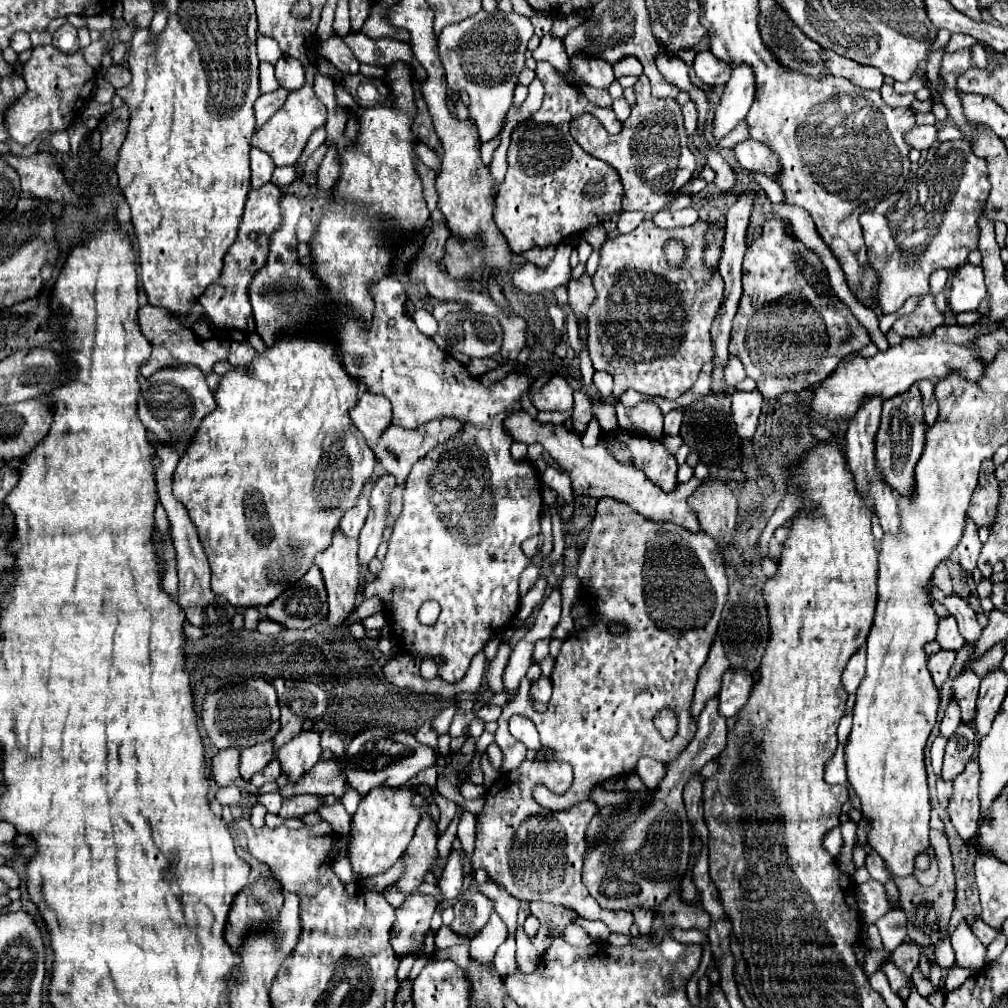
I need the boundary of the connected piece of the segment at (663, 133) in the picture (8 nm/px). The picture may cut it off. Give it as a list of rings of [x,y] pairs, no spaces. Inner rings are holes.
[[[644,75],[638,77],[634,91],[636,91],[638,103],[632,109],[630,117],[626,119],[620,135],[610,135],[592,115],[584,115],[584,117],[578,117],[576,121],[572,121],[570,133],[572,133],[574,141],[586,153],[610,163],[620,173],[620,179],[622,179],[622,185],[624,185],[624,201],[622,201],[624,211],[638,211],[640,209],[648,215],[656,215],[660,209],[668,207],[678,197],[680,189],[688,181],[692,181],[692,177],[696,173],[696,157],[688,149],[688,139],[686,139],[684,125],[682,125],[682,109],[680,109],[678,101],[676,99],[656,99],[656,97],[652,99],[648,77],[644,77]]]

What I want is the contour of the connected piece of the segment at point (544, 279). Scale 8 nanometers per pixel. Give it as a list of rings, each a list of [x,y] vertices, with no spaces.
[[[560,243],[556,247],[556,257],[548,267],[536,267],[532,263],[524,263],[512,269],[512,285],[516,291],[524,295],[540,295],[544,291],[552,291],[570,281],[570,251],[572,245]]]

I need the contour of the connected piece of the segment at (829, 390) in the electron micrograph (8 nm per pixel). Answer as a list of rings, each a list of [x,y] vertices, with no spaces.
[[[940,325],[930,333],[918,333],[916,337],[904,337],[902,343],[888,347],[886,351],[878,351],[872,357],[854,357],[842,359],[838,367],[822,381],[820,387],[814,389],[814,399],[808,407],[808,413],[816,413],[826,421],[850,421],[860,409],[866,397],[878,395],[882,399],[890,399],[910,389],[912,383],[920,379],[942,379],[950,371],[960,371],[964,377],[976,381],[980,373],[984,373],[984,363],[978,359],[976,351],[970,347],[976,331],[964,329],[960,325]]]

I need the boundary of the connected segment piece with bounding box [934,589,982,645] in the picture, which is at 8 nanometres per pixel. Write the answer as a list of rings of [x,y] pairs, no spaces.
[[[934,589],[934,599],[940,601],[956,617],[960,633],[966,639],[966,643],[976,645],[976,641],[982,635],[982,627],[980,627],[980,623],[976,619],[976,613],[972,611],[972,607],[966,601],[962,601],[960,597],[944,597],[944,593],[936,591],[936,589]]]

